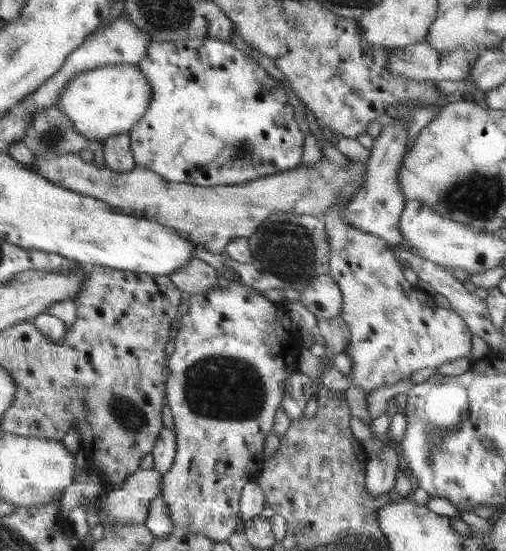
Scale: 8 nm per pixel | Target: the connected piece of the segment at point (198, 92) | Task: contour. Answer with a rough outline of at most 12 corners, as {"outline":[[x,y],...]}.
{"outline":[[219,38],[152,41],[136,166],[237,185],[296,168],[278,81]]}

